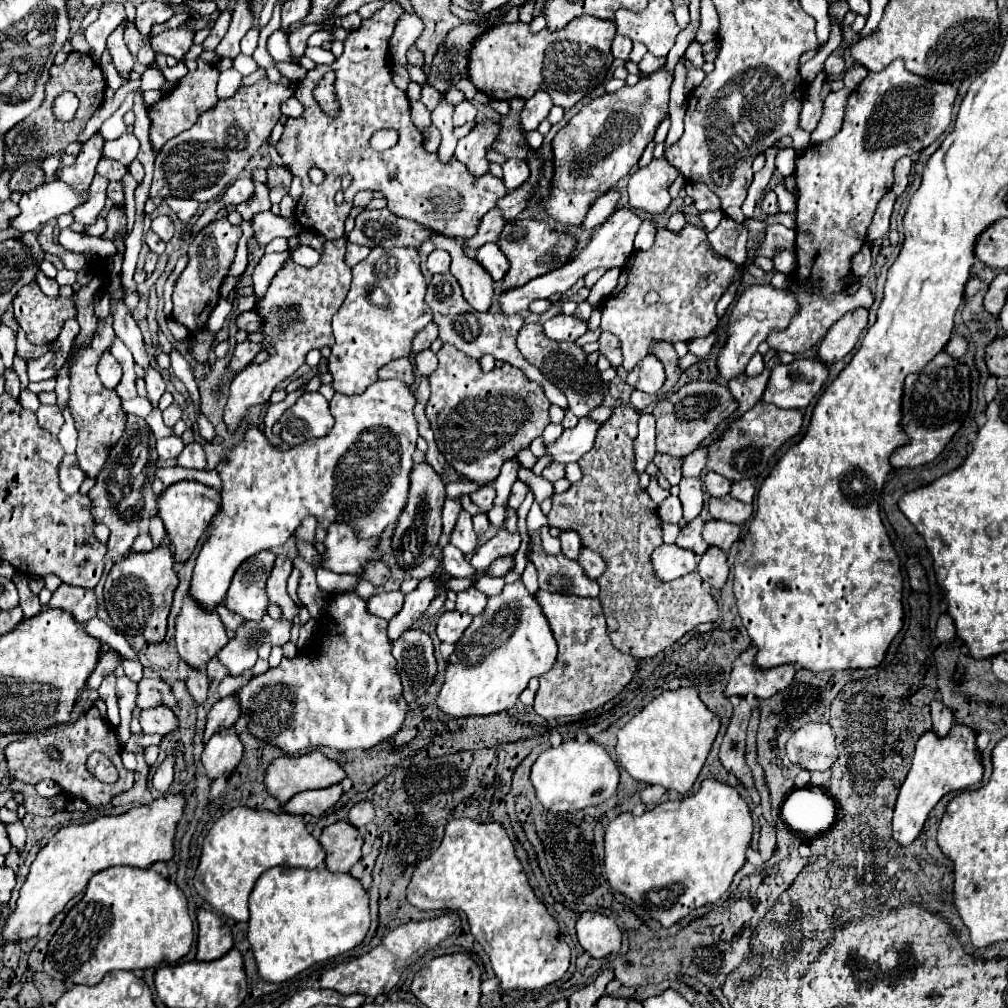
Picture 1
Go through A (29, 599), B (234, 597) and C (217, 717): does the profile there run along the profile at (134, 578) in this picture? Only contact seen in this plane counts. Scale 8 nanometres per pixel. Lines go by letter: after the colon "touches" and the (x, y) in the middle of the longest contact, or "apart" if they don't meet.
A: apart
B: apart
C: apart

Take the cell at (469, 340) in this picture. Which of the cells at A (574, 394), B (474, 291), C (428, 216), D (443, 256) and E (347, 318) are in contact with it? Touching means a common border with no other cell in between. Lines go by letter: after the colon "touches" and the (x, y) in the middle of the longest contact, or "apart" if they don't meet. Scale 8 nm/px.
A: touches (535, 365)
B: touches (463, 295)
C: apart
D: touches (440, 272)
E: touches (427, 302)

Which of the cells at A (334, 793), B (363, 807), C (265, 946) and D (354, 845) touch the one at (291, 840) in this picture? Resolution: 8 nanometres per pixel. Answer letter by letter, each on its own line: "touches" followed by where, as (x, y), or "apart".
A: touches (294, 813)
B: apart
C: touches (267, 870)
D: touches (323, 850)

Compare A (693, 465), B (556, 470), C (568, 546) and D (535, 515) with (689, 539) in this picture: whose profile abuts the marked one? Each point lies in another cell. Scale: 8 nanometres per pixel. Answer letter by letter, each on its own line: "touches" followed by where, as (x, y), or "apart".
A: apart
B: apart
C: apart
D: apart

